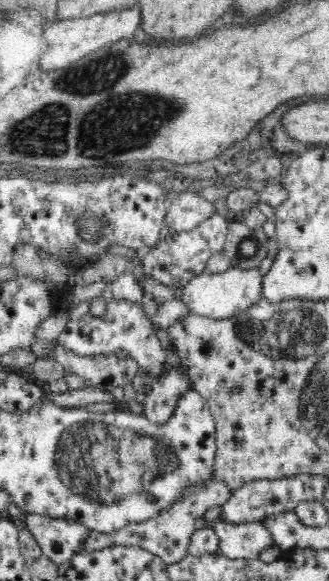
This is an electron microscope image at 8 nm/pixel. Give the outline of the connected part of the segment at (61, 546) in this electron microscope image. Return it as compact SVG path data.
M25 514L25 526L33 535L42 554L56 565L68 563L75 554L83 553L90 529L71 520Z

